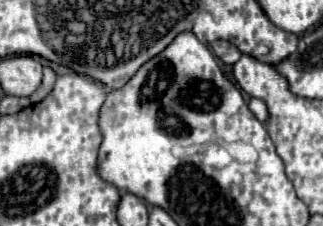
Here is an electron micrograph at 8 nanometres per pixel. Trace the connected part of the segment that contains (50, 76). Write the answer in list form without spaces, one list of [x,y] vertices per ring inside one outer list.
[[[44,67],[44,79],[42,79],[42,87],[30,97],[30,101],[32,103],[38,103],[38,101],[42,101],[50,91],[52,91],[52,87],[54,87],[54,81],[56,81],[56,73],[50,69],[50,67]]]

